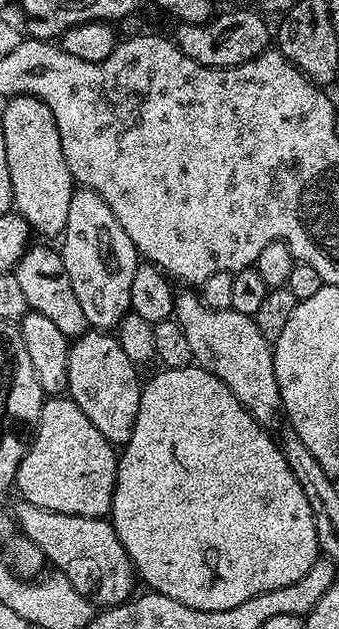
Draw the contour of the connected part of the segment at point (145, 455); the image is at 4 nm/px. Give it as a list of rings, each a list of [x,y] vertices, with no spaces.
[[[196,366],[165,368],[158,376],[144,381],[139,398],[139,418],[135,418],[135,430],[123,445],[117,462],[111,523],[131,558],[136,575],[145,579],[146,589],[175,598],[175,602],[183,602],[183,606],[191,606],[195,610],[231,610],[231,606],[240,606],[247,602],[247,598],[255,598],[255,594],[267,594],[267,590],[291,586],[291,582],[299,582],[299,578],[311,570],[319,558],[315,518],[303,489],[299,482],[295,482],[295,474],[291,474],[291,466],[287,466],[280,443],[274,437],[273,441],[265,432],[268,431],[241,405],[239,398],[235,398],[235,394],[231,394],[231,390],[227,390],[227,386],[207,370]]]

